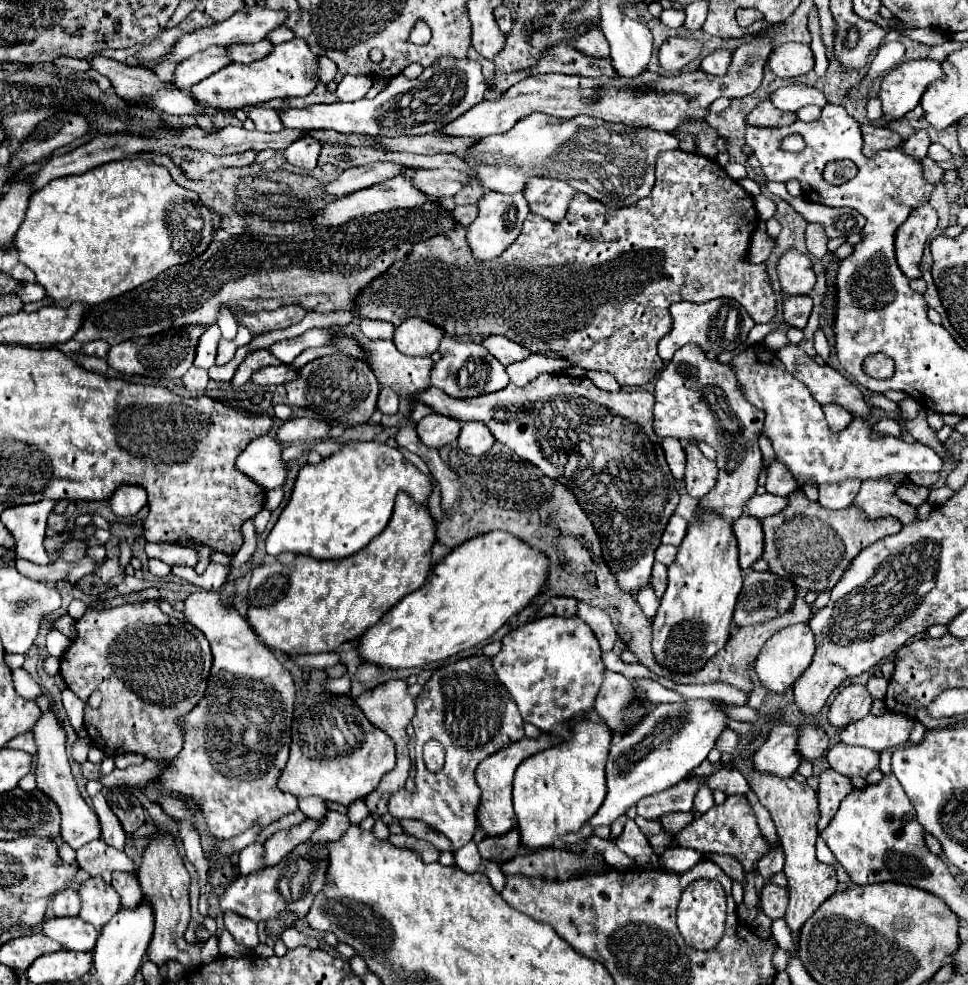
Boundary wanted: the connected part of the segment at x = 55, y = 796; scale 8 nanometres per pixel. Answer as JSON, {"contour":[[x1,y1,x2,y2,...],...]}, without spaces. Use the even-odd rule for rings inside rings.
{"contour":[[45,712,39,722,33,726,33,734,35,734,35,742,37,742,37,788,43,790,47,796,51,796,51,800,57,804,59,812,61,812,61,836,63,840,71,846,71,848,81,848,83,844,101,838,101,828,99,828,99,818,95,816,93,808,85,802,85,798,81,796,73,774,71,774,71,766,69,766,69,758,65,754,65,732,61,730,61,726,57,724,53,712]]}

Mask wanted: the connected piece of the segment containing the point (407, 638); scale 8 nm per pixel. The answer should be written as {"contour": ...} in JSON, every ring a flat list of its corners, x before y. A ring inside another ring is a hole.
{"contour":[[487,532,475,536,461,546,453,548,439,564,435,564,427,582,405,596,395,608,391,608,383,622,375,624,361,638,359,652,365,662,375,662,389,668,413,668,429,662,447,660,475,644,491,638,511,616,519,614,547,584,547,558,543,552,531,548,509,532]]}

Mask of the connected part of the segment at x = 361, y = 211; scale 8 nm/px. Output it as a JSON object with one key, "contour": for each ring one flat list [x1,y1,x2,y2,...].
{"contour":[[399,174,399,176,395,176,395,180,387,180,383,184,373,184,355,194,347,194,343,198,337,198,337,200,325,204,323,212,315,212,315,224,319,224,319,228,333,228,333,226,345,224,347,220,353,220,357,216,369,216,375,212,387,212,387,210,397,210,397,208,413,208,413,206,425,204,427,200,429,198,423,192,419,192,411,186,409,176]]}

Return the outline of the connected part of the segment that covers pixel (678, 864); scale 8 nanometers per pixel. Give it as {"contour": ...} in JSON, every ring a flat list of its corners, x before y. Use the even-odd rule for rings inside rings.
{"contour":[[673,846,669,848,661,858,659,858,659,866,663,870,669,872,687,872,689,868,693,868,697,862,701,860,701,854,691,850,691,848,679,848]]}

